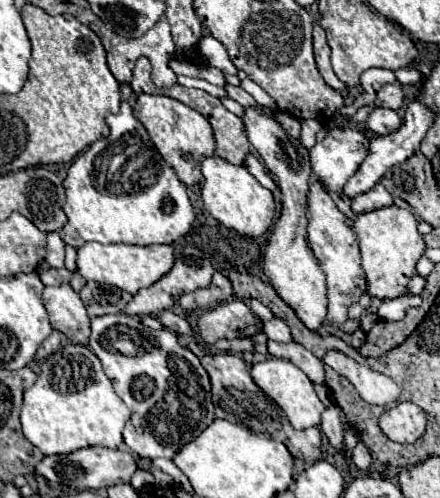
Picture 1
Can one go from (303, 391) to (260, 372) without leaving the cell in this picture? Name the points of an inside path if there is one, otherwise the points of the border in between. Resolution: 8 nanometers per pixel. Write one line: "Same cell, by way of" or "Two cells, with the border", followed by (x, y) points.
Same cell, by way of (279, 386)

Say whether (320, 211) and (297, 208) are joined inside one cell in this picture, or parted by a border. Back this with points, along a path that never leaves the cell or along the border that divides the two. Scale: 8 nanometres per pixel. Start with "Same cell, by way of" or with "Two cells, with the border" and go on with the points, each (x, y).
Two cells, with the border (312, 179), (308, 193), (308, 237), (311, 250), (314, 250), (314, 255), (318, 258), (319, 264), (326, 274), (326, 291)

